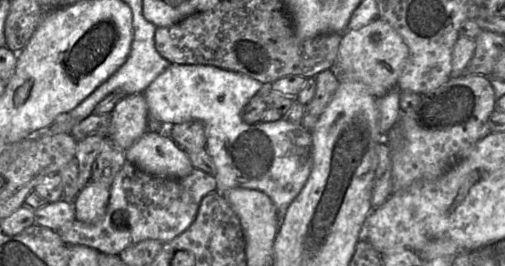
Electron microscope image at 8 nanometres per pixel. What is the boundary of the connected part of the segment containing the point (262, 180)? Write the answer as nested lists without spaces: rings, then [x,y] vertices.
[[[170,64],[143,93],[150,117],[164,126],[200,120],[204,123],[207,137],[206,149],[216,173],[217,192],[225,194],[235,188],[258,190],[265,193],[274,203],[280,220],[280,227],[288,207],[306,184],[313,164],[312,133],[301,125],[291,123],[287,118],[274,122],[247,124],[241,118],[241,111],[255,95],[265,95],[271,84],[261,82],[238,72],[209,65]]]

